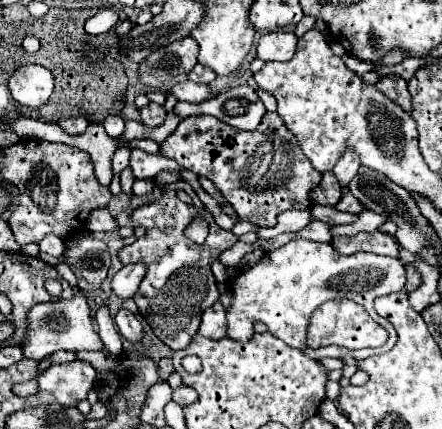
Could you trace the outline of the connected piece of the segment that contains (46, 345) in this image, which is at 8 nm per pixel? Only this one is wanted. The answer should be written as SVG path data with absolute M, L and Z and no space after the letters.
M58 263L54 269L58 273L64 273L64 277L70 277L70 285L76 291L76 297L70 299L70 301L39 303L39 305L30 309L30 313L28 313L28 337L26 337L26 341L22 341L24 355L28 359L40 361L40 359L44 359L44 357L48 357L48 355L52 355L52 353L56 353L60 349L66 349L66 351L82 351L82 349L86 349L86 351L100 351L100 349L104 349L104 343L102 343L100 335L92 327L88 303L78 293L78 279L76 279L76 275L72 273L72 269L66 263Z

